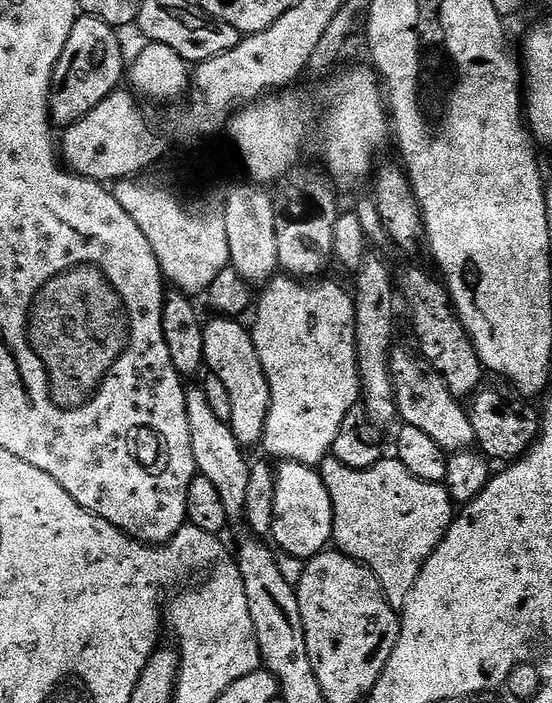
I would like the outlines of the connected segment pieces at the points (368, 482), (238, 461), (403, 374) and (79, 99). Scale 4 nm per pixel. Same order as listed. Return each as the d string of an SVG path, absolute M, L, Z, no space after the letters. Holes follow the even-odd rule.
M329 458L318 465L318 471L332 499L335 547L366 565L378 578L393 610L403 613L418 574L422 574L422 568L452 525L454 505L447 488L414 478L395 458L379 460L369 468L348 468Z
M189 387L186 391L186 414L190 418L190 442L194 450L194 462L196 463L196 471L199 475L210 478L218 489L218 494L222 497L222 502L226 505L226 514L228 515L229 525L243 525L245 523L244 507L246 506L246 492L250 487L250 460L247 460L246 449L240 445L238 438L234 438L234 430L231 423L222 418L218 418L218 414L214 414L214 410L210 410L210 401L206 398L203 387Z
M400 346L392 349L392 381L396 395L396 411L404 424L423 430L434 438L446 453L466 452L475 445L474 426L470 426L467 407L450 394L446 382L423 356L415 351L407 352ZM413 352L413 353L412 353Z
M83 14L77 15L74 26L70 30L70 38L66 42L66 50L56 67L58 83L55 85L50 101L53 125L67 126L78 123L82 118L86 118L86 114L90 114L96 106L101 104L109 94L121 87L120 79L123 76L125 79L126 64L124 68L124 48L120 45L120 36L121 33L117 29L111 28L109 24L98 18Z

